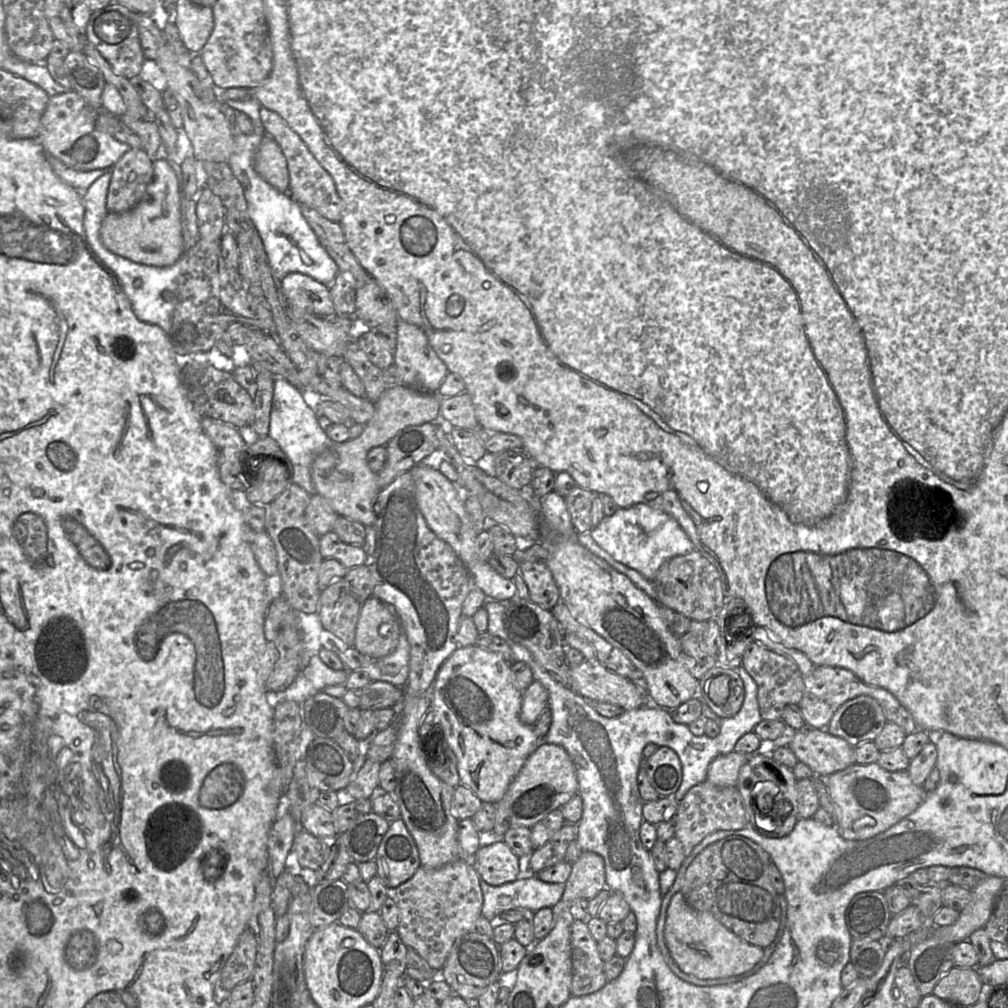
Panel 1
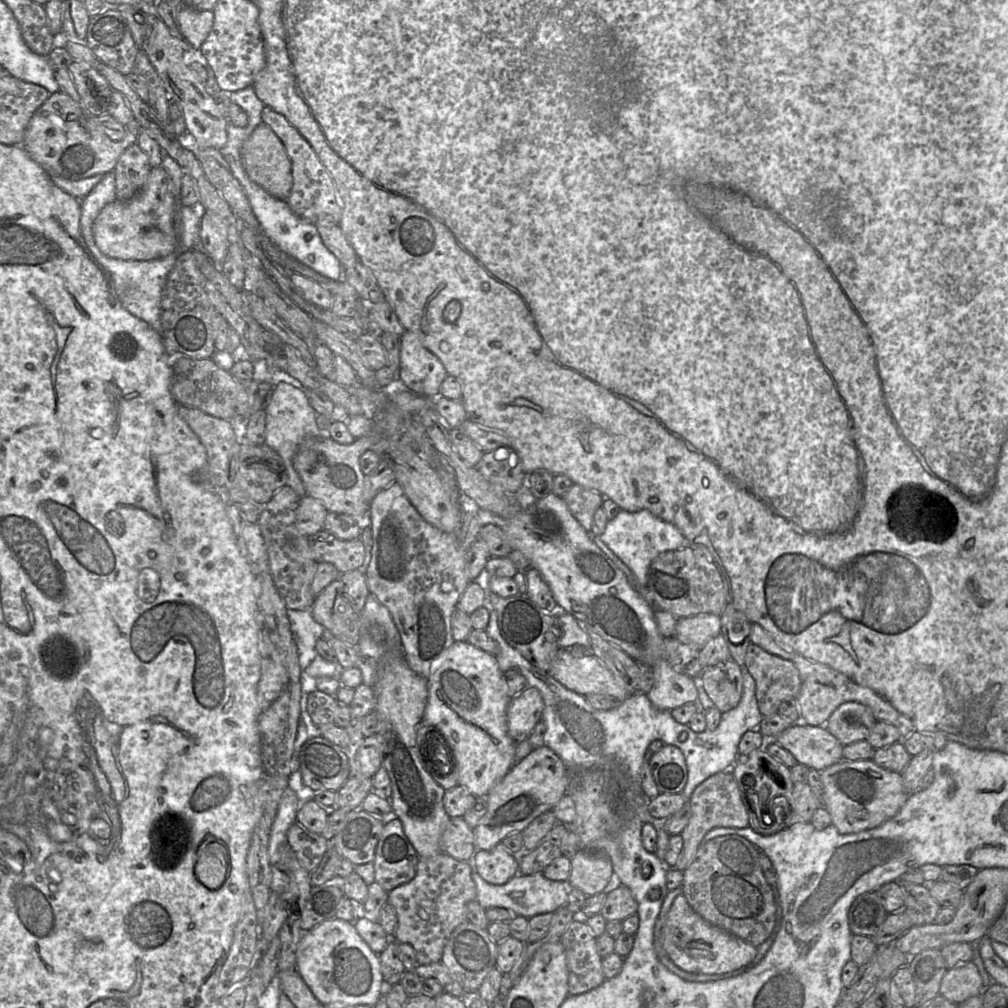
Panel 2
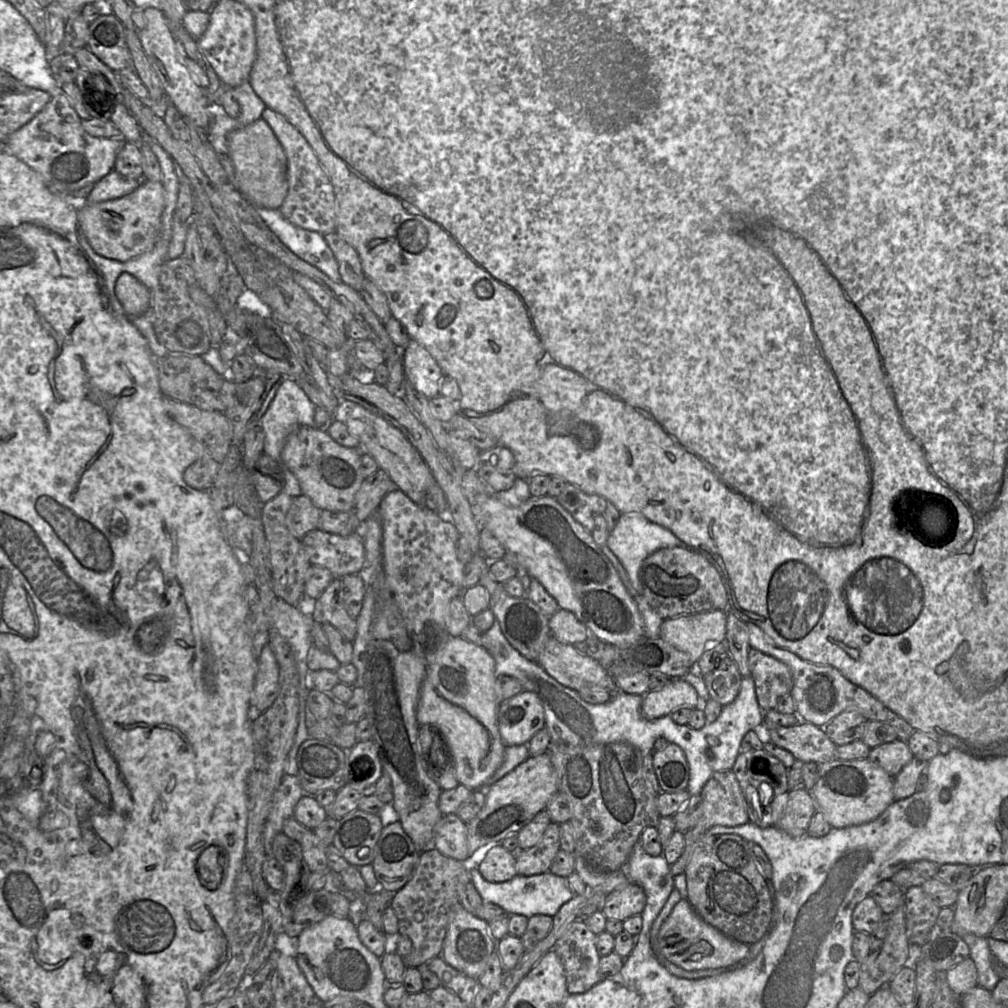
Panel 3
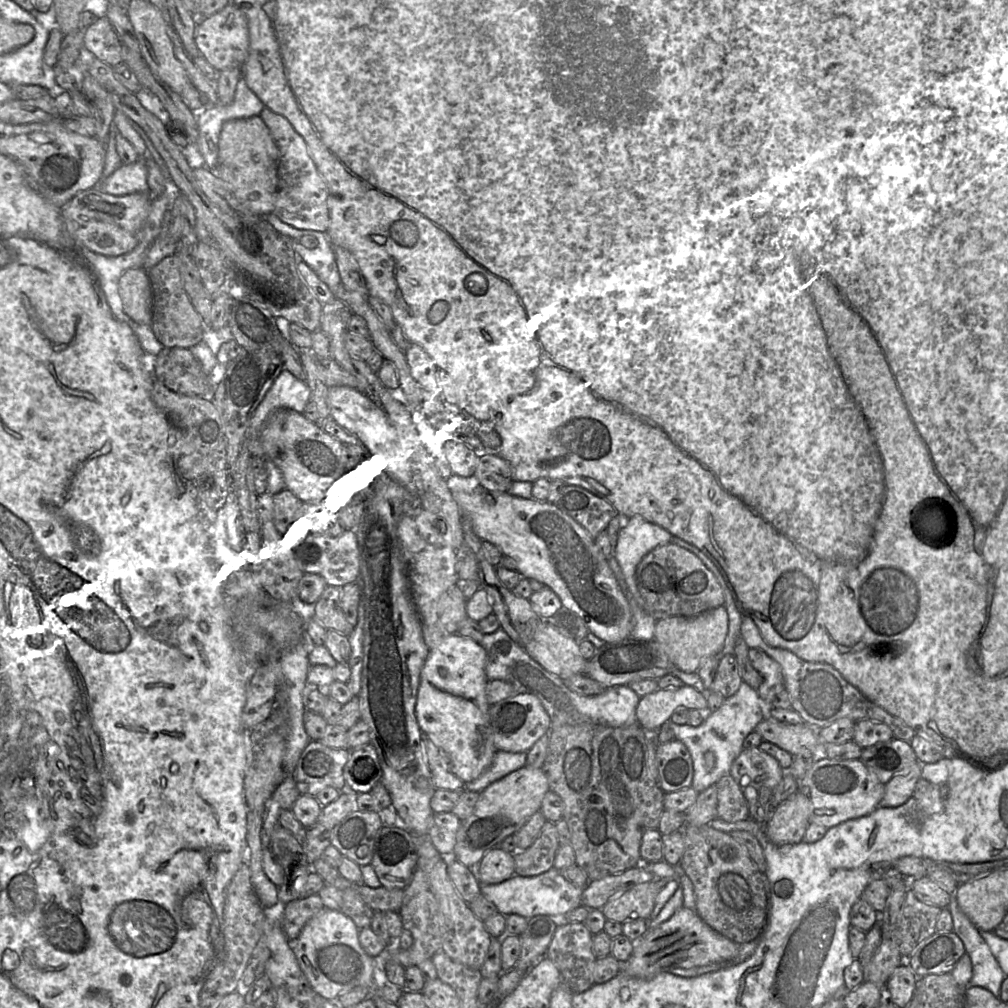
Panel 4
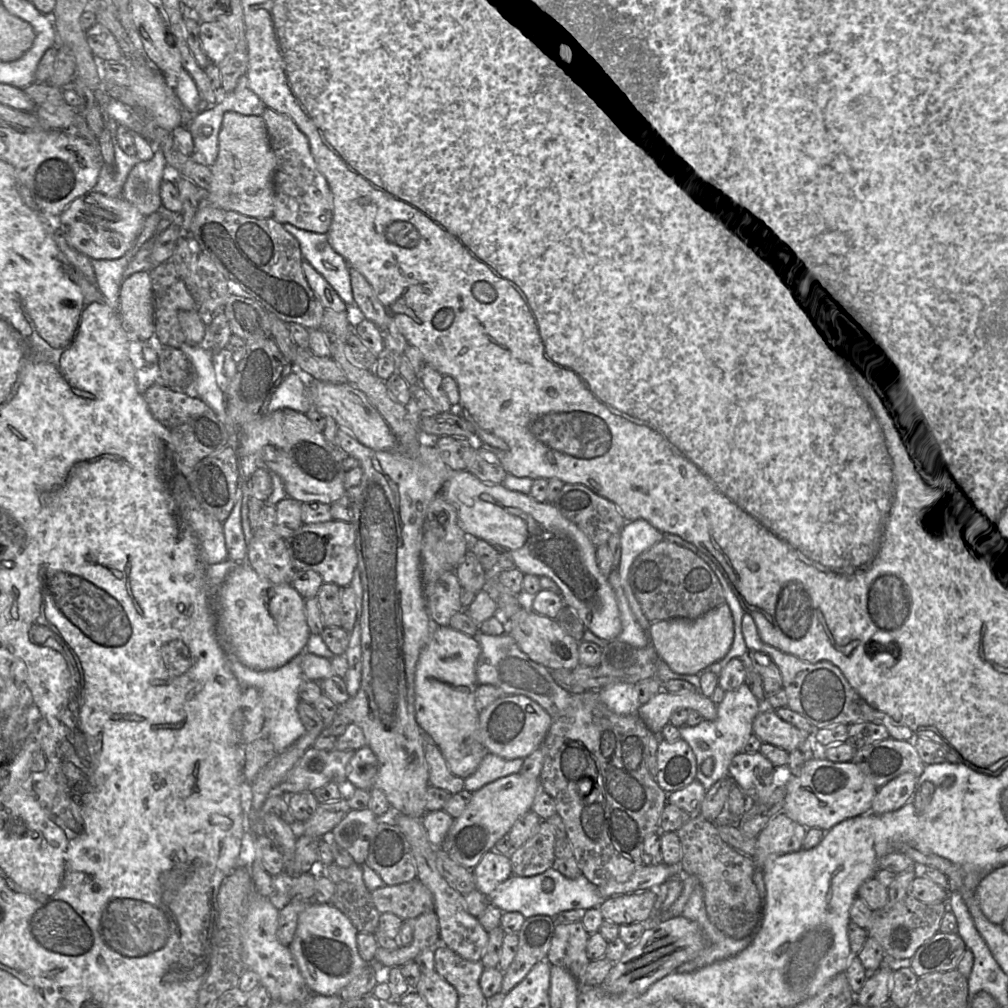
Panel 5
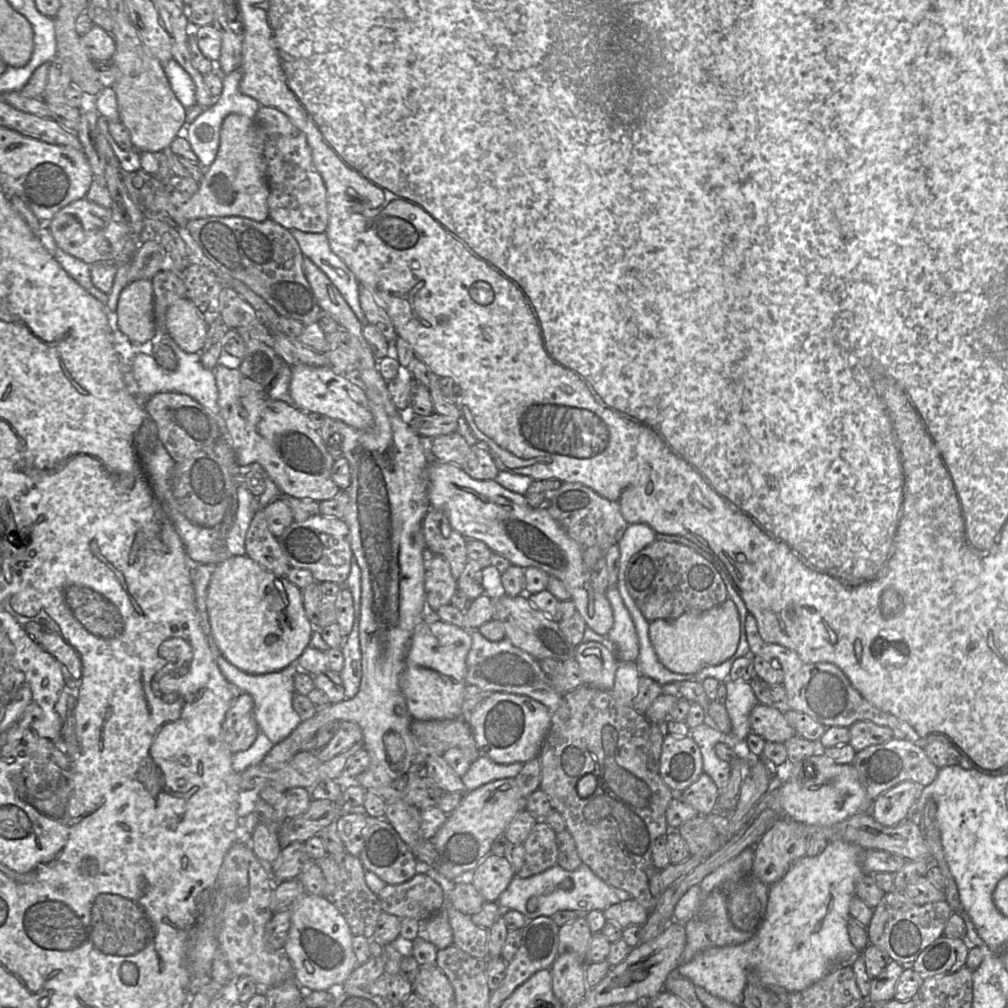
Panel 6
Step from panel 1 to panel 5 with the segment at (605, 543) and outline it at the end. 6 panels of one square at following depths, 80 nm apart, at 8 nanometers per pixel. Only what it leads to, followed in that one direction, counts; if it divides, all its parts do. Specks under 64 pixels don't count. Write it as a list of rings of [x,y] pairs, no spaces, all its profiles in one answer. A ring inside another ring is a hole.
[[[646,520],[626,521],[620,532],[621,557],[618,566],[620,582],[637,622],[646,632],[651,622],[644,615],[629,583],[633,561],[644,551],[664,539],[664,534]]]

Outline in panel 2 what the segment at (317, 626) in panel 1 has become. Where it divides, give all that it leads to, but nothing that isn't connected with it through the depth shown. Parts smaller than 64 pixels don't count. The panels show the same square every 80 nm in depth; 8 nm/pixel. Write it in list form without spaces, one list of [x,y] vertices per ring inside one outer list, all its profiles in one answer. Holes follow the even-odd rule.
[[[288,610],[292,632],[299,651],[299,660],[302,670],[305,670],[318,655],[316,642],[323,637],[325,627],[319,624],[310,610]]]

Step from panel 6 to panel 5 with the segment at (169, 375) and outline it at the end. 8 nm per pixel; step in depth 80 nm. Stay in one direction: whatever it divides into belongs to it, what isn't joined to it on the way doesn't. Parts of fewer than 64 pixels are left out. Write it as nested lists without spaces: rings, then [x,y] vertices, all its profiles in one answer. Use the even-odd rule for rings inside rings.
[[[184,343],[180,349],[186,354],[192,367],[192,378],[184,392],[204,401],[225,423],[227,417],[225,393],[218,387],[216,381],[212,351],[201,345],[188,343]]]

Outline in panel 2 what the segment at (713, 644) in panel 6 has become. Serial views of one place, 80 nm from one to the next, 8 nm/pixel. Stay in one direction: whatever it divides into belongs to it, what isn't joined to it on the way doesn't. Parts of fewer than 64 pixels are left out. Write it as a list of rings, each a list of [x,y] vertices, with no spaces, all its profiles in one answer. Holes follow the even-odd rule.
[[[707,613],[678,619],[674,637],[683,643],[701,648],[720,633],[720,616]]]

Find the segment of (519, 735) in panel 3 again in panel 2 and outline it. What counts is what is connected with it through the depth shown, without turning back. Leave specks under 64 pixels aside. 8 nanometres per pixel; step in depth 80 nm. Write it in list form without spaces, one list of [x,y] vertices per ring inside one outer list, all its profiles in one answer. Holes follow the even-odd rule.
[[[528,687],[513,697],[507,707],[507,726],[509,735],[516,741],[528,736],[542,719],[544,701],[537,688]]]

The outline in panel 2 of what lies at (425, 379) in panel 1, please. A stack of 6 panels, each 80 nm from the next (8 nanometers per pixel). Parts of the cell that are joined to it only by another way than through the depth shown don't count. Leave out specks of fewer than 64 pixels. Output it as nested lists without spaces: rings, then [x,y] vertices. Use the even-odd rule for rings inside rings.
[[[405,330],[400,336],[398,387],[436,399],[447,375],[443,363],[423,345],[418,334]]]

